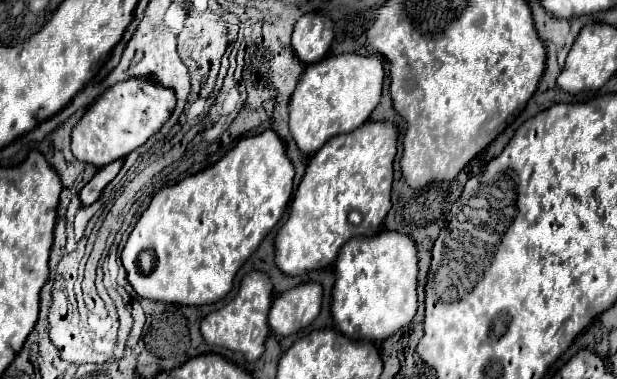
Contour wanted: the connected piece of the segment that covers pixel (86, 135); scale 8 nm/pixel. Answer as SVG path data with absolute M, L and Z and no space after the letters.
M129 78L125 82L119 82L105 90L73 128L71 152L79 162L103 168L109 162L121 160L139 146L143 146L153 134L157 134L163 128L173 108L173 90L149 78Z

